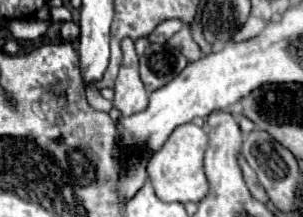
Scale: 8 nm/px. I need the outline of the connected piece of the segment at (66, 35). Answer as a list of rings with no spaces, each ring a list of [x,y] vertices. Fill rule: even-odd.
[[[67,21],[61,25],[61,37],[65,41],[75,41],[79,37],[79,25],[73,21]]]

